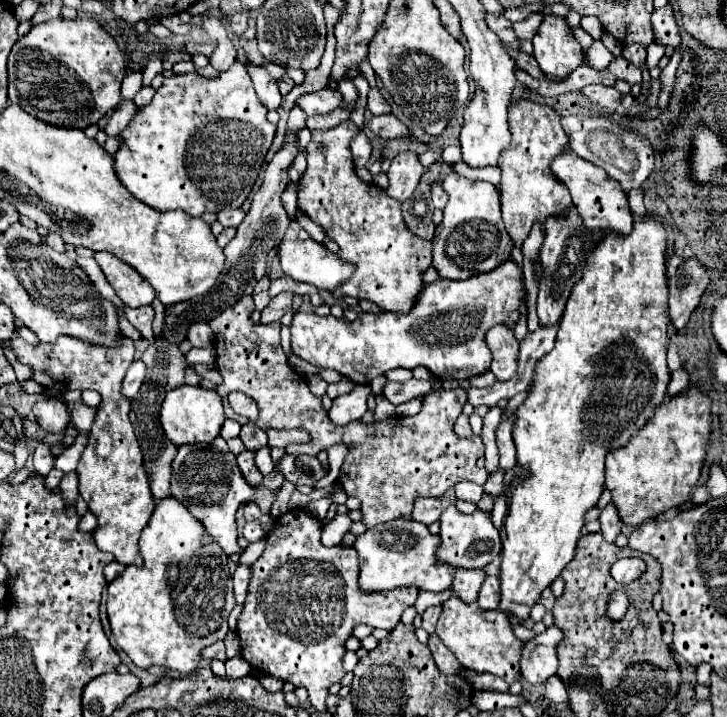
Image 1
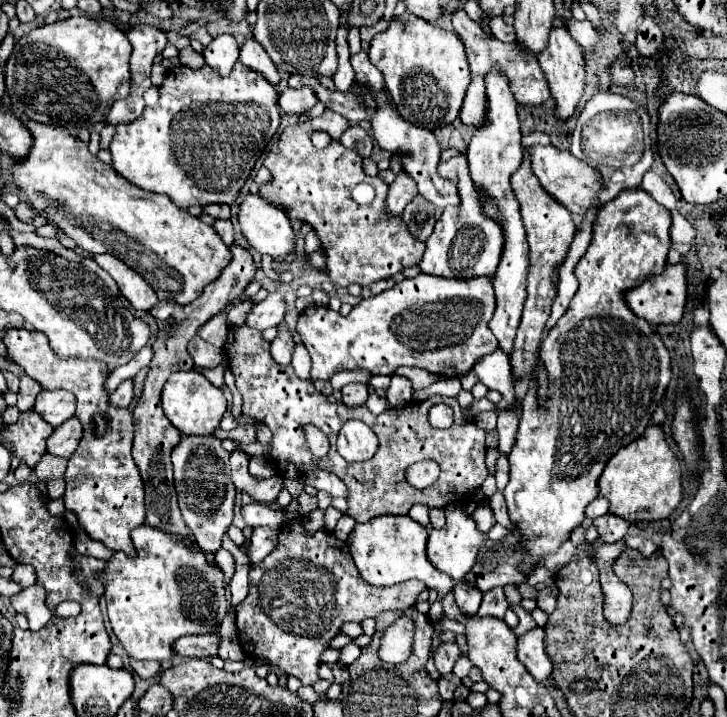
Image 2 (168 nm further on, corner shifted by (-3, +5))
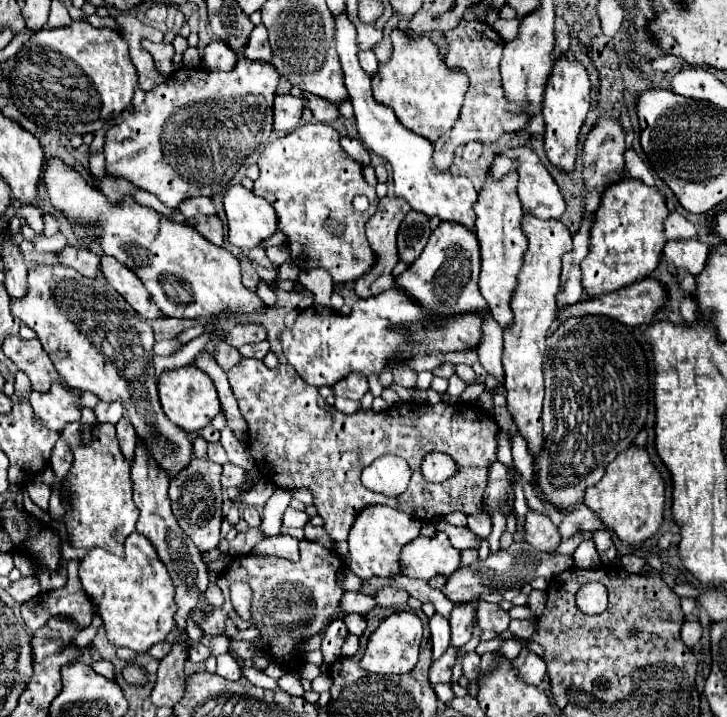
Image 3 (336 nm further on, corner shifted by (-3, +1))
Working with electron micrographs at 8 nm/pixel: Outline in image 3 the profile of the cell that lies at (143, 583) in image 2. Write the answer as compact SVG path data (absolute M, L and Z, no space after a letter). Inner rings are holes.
M138 532L130 534L124 542L124 552L124 558L118 558L100 548L88 550L80 560L80 582L102 618L108 640L114 646L146 652L152 644L166 640L174 628L174 586L148 538Z

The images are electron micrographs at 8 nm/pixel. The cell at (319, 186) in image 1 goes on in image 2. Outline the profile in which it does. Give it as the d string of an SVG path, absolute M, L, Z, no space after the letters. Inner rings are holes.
M324 110L318 118L288 126L268 148L264 166L274 180L268 186L260 186L260 196L286 206L290 218L298 218L316 230L328 254L326 272L334 286L372 286L386 278L402 278L406 266L420 262L426 244L412 238L402 216L388 214L388 184L378 176L372 178L364 174L362 156L340 144L340 136L346 128L350 128L350 122L334 110ZM316 130L324 130L332 136L328 148L316 150L312 146L310 136ZM360 182L368 182L376 188L376 198L370 206L360 206L352 200L352 188Z

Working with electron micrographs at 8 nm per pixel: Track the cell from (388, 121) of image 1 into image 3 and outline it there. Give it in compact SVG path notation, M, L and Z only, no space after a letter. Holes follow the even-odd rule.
M292 88L292 94L298 96L298 98L304 98L304 106L310 108L314 118L320 120L320 122L334 122L340 116L338 108L332 102L326 102L324 98L318 98L318 96L312 96L308 92L302 92L300 88Z

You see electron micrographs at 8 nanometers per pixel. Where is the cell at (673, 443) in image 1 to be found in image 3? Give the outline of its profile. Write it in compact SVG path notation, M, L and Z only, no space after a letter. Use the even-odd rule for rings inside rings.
M630 446L620 458L608 464L604 478L588 486L584 494L584 504L600 516L608 532L612 532L622 544L636 546L648 540L662 524L664 512L664 482L660 472L654 468L648 452L640 446Z

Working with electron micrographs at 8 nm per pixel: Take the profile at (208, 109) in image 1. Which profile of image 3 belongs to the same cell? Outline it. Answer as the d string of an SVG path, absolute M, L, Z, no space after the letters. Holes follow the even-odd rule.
M240 56L236 60L236 68L230 72L208 72L208 70L196 70L196 68L182 68L174 72L174 78L168 84L156 86L154 90L146 92L146 100L142 102L142 106L134 108L132 106L132 114L128 114L128 118L120 118L120 122L116 122L116 126L110 126L104 138L104 156L106 156L106 174L116 176L116 178L126 178L128 182L132 182L136 188L142 188L154 196L158 196L158 200L168 206L168 208L176 208L182 200L192 198L192 196L206 196L212 198L214 194L224 194L230 186L232 176L238 172L238 168L242 166L242 160L246 160L260 144L264 144L268 140L268 136L272 134L272 102L276 96L276 86L278 86L278 74L276 68L270 62L252 62L250 58Z

